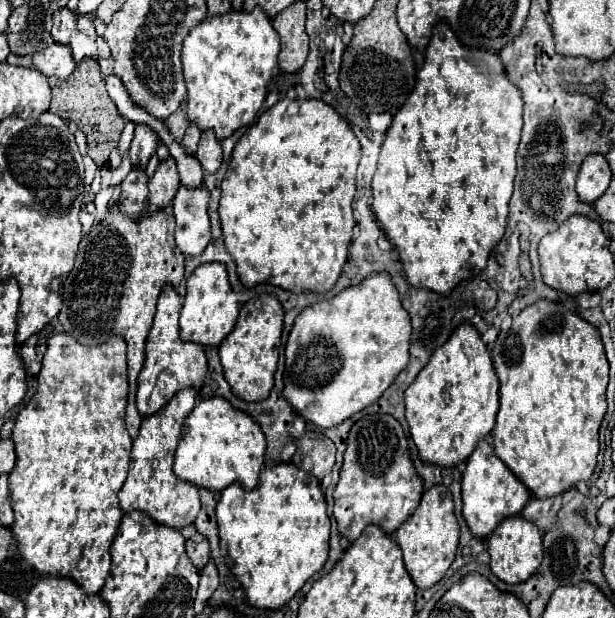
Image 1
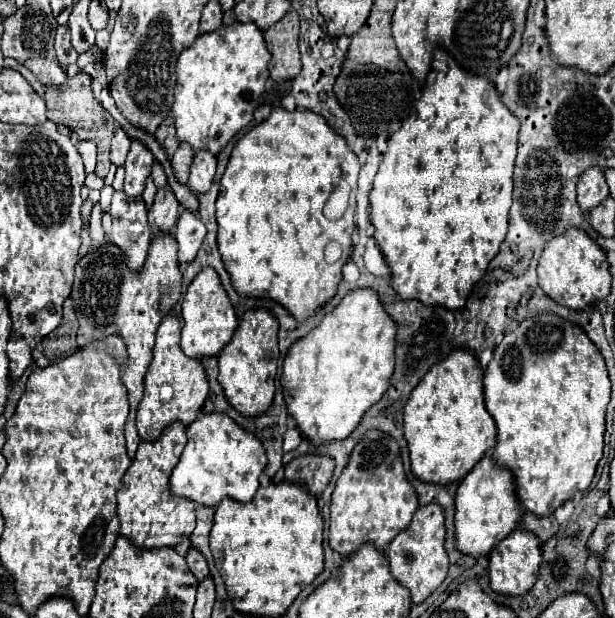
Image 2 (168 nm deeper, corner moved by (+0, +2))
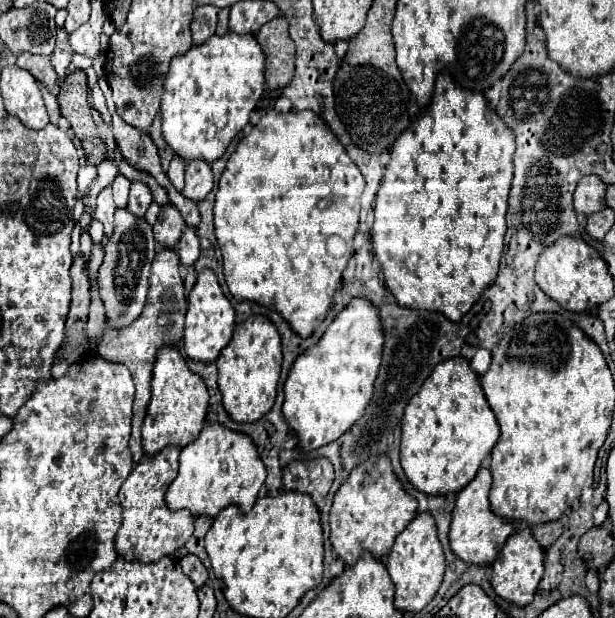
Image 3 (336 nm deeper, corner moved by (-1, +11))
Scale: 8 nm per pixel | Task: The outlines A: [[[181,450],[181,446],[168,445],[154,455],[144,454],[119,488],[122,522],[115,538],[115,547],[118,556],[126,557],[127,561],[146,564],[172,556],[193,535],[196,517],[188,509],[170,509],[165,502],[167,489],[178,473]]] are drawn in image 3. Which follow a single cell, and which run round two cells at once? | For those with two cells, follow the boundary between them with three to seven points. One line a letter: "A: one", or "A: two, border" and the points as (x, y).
A: one

